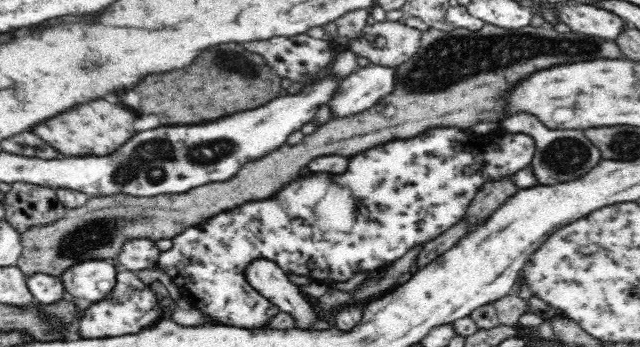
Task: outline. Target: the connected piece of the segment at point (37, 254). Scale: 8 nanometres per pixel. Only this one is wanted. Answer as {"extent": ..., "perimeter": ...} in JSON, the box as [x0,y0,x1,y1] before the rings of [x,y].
{"extent":[16,24,622,278],"perimeter":[[[485,24],[484,28],[476,32],[466,28],[454,28],[452,31],[440,31],[434,28],[423,31],[422,42],[418,53],[412,59],[399,64],[395,68],[394,91],[386,95],[379,104],[347,117],[330,119],[320,125],[312,134],[304,135],[302,142],[296,146],[288,146],[270,152],[266,158],[246,163],[237,172],[233,179],[226,182],[208,183],[181,195],[158,195],[153,197],[138,198],[128,195],[110,195],[89,197],[87,203],[80,208],[66,209],[65,215],[56,222],[41,227],[32,227],[21,234],[22,254],[16,262],[16,266],[26,275],[44,273],[57,278],[71,266],[80,264],[85,260],[113,261],[122,250],[126,241],[137,238],[149,238],[154,242],[158,240],[173,239],[187,228],[208,220],[211,216],[224,212],[227,209],[236,208],[250,200],[264,200],[278,192],[290,180],[294,180],[300,174],[300,168],[320,156],[337,155],[352,157],[370,148],[395,139],[418,136],[430,128],[456,127],[458,129],[470,128],[478,122],[497,122],[502,116],[504,100],[500,96],[510,90],[520,80],[528,78],[532,72],[550,68],[556,64],[572,64],[572,62],[586,62],[586,60],[598,60],[598,58],[618,58],[622,56],[616,48],[616,42],[590,38],[586,40],[584,34],[568,32],[568,34],[556,34],[556,30],[548,25],[526,26],[523,28],[506,29],[495,25]]]}

